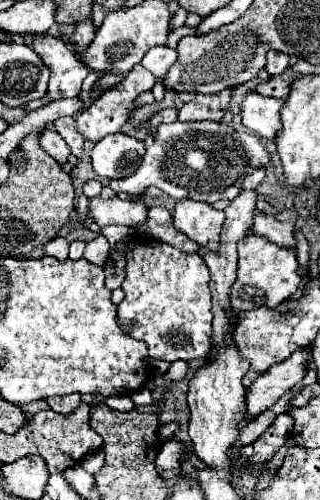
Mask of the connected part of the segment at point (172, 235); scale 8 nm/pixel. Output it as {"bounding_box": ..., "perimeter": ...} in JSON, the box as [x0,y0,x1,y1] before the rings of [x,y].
{"bounding_box":[134,206,200,252],"perimeter":[[[152,206],[148,208],[146,224],[134,229],[141,237],[166,242],[184,252],[198,252],[200,246],[196,246],[196,242],[190,242],[190,238],[186,238],[186,234],[182,234],[180,230],[174,230],[172,222],[172,214],[164,206]]]}

